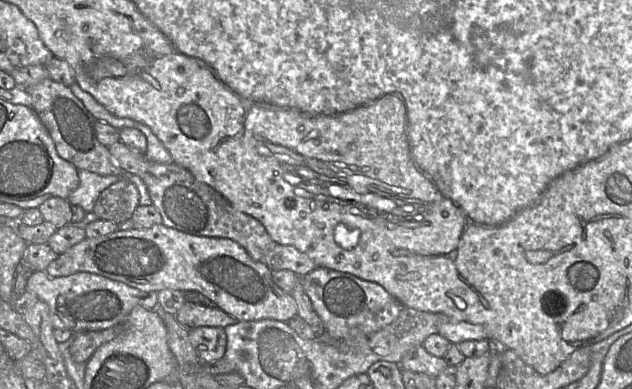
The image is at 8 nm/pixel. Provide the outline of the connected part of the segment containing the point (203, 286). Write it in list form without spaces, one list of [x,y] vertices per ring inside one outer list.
[[[164,224],[145,229],[116,230],[107,235],[85,238],[58,255],[44,272],[51,278],[89,272],[145,292],[159,292],[165,289],[198,291],[237,321],[274,319],[287,322],[297,315],[297,303],[294,297],[274,282],[273,271],[262,261],[254,260],[236,241],[225,237],[196,236]]]

